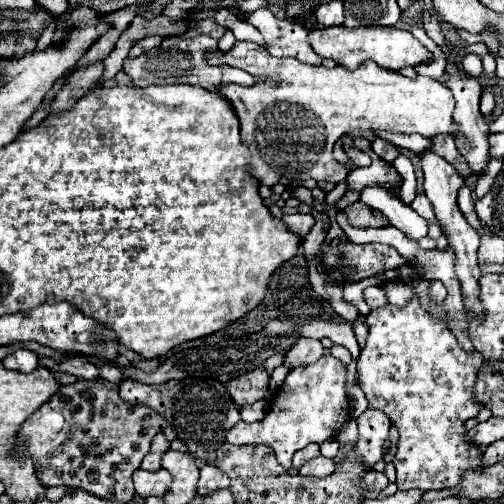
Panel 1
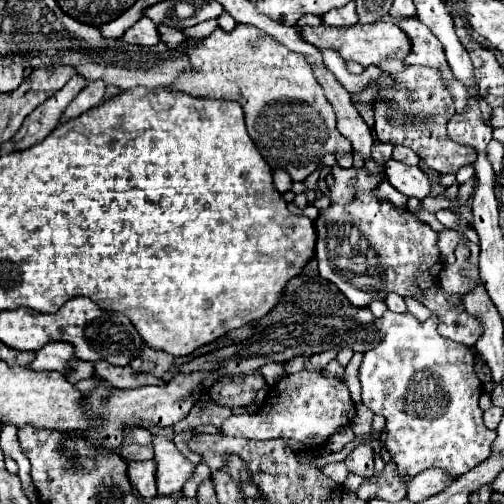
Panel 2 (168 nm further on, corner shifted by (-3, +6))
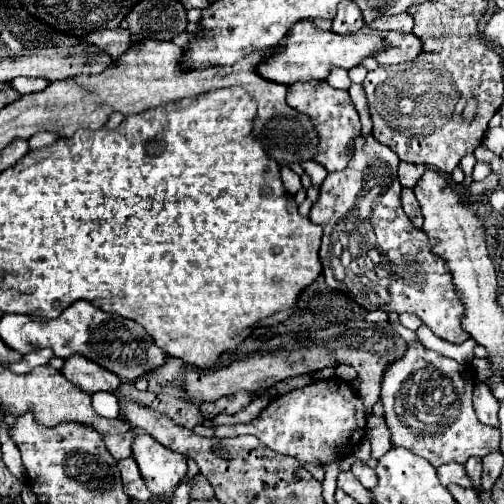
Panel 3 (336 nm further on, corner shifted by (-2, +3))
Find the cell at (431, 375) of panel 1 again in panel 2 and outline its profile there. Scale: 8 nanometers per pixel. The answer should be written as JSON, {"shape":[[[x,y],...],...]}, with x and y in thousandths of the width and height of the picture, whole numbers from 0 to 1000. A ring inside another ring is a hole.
{"shape":[[[768,615],[740,643],[756,663],[756,679],[740,694],[724,698],[712,730],[720,802],[728,802],[744,821],[764,825],[764,881],[780,917],[788,921],[792,944],[812,956],[847,929],[875,929],[891,948],[911,948],[915,940],[970,909],[974,881],[982,877],[982,857],[966,853],[958,841],[958,813],[950,810],[950,786],[958,770],[954,754],[942,742],[942,714],[935,694],[911,679],[895,679],[891,671],[871,667],[871,631],[863,631],[863,623],[835,639],[812,619],[788,623]]]}

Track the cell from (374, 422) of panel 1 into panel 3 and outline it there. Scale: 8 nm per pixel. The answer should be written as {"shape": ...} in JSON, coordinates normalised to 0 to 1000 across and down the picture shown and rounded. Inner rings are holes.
{"shape":[[[706,915],[706,919],[698,923],[698,938],[702,938],[702,946],[706,946],[726,970],[742,970],[742,962],[750,958],[742,931],[734,931],[730,923],[722,923],[718,915]]]}

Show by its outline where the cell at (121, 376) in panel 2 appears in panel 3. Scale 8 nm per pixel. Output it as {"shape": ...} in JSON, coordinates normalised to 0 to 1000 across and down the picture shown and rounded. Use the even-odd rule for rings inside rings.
{"shape":[[[151,700],[147,708],[135,708],[119,740],[179,784],[194,776],[230,776],[238,768],[238,752],[226,748],[226,740],[218,740],[214,732],[202,732],[187,716],[175,716],[159,700]]]}

